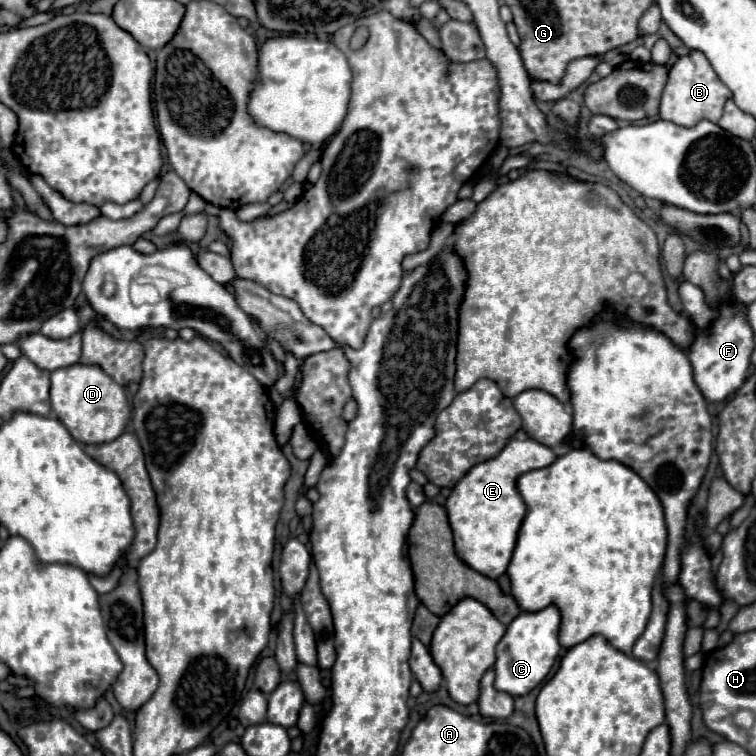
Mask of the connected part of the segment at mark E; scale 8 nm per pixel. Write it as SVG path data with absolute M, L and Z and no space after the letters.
M519 430L497 458L473 466L457 482L451 496L447 498L445 508L455 536L455 550L463 562L489 578L499 578L507 570L523 514L527 512L527 506L515 486L515 478L527 470L551 466L555 458L557 454L549 446L535 442L533 438L525 436L523 430Z

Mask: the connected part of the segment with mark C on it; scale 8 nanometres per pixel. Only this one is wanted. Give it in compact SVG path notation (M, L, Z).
M547 606L535 614L521 612L509 626L501 642L497 644L497 662L495 670L495 688L511 696L523 696L539 686L549 674L553 662L561 650L559 644L559 608Z

